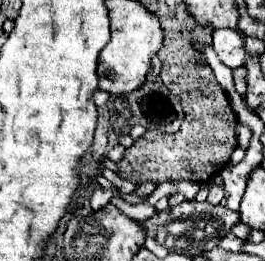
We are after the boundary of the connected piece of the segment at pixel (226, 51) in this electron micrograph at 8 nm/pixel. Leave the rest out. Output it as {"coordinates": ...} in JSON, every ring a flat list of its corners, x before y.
{"coordinates":[[213,29,213,49,223,65,229,69,241,67,247,61,243,35,231,29]]}

